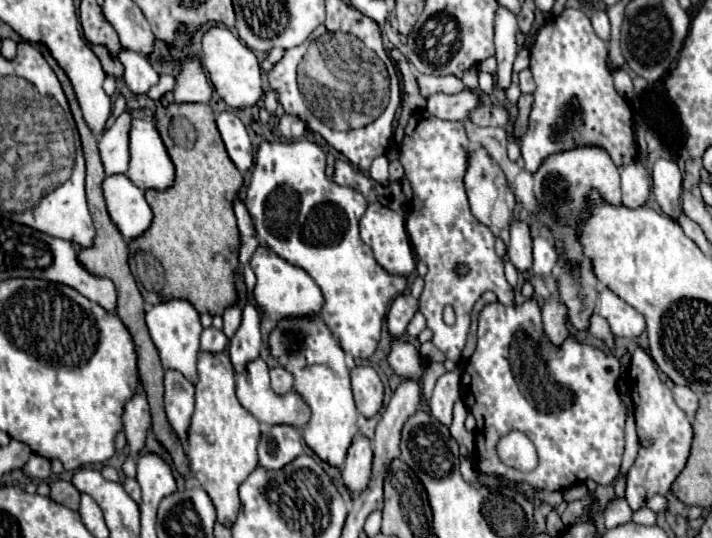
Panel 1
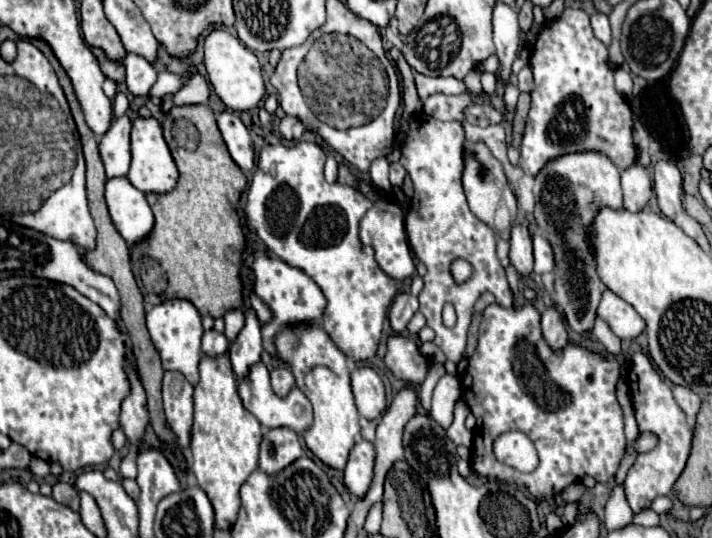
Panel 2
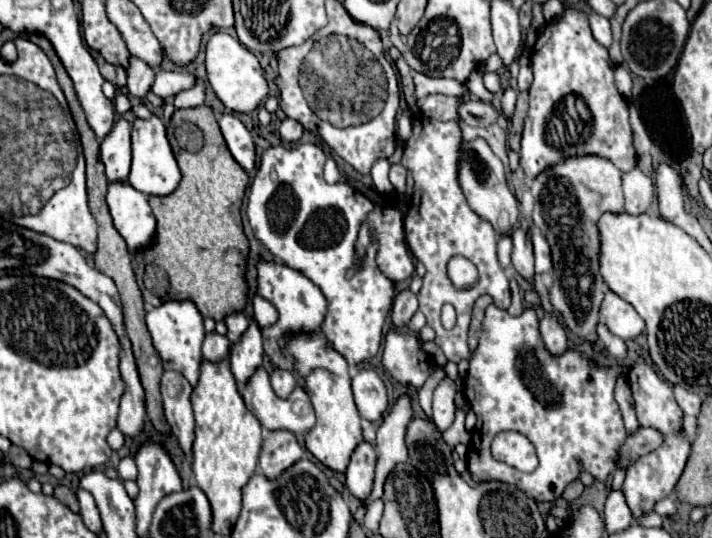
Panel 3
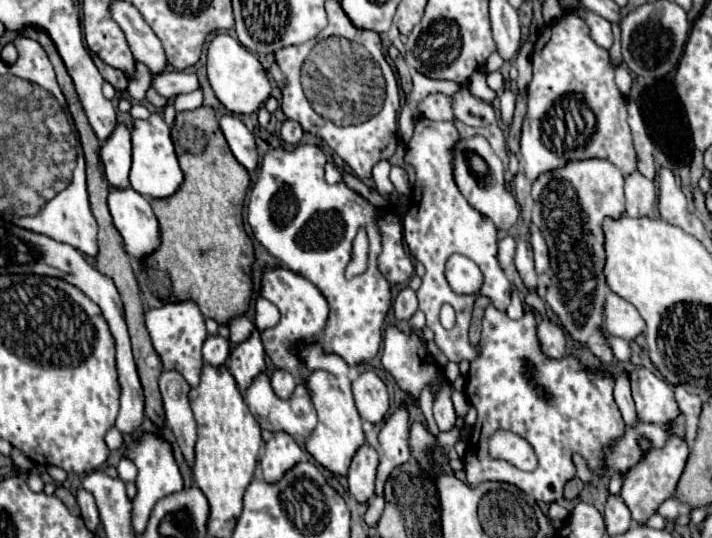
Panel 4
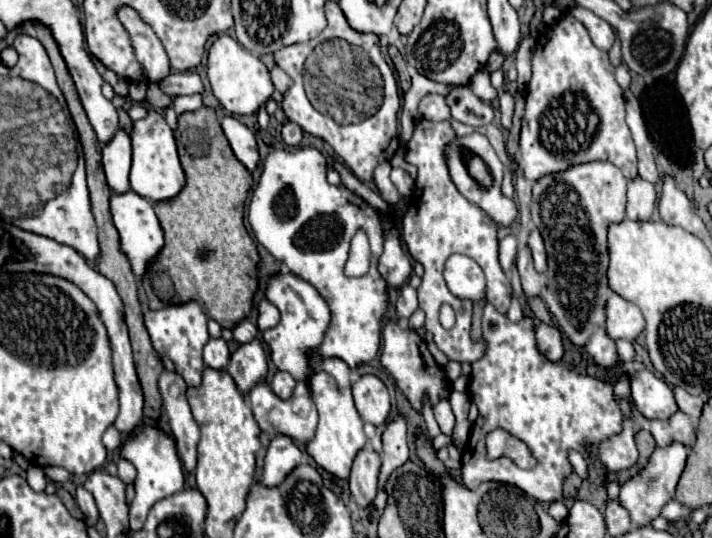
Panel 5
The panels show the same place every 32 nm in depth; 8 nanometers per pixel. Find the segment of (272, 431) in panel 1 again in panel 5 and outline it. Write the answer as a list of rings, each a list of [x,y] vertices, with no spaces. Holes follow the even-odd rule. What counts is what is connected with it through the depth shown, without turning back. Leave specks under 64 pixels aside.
[[[276,434],[270,436],[270,444],[264,454],[264,470],[262,470],[262,482],[266,486],[276,486],[284,476],[296,468],[302,460],[302,450],[294,444],[290,436]]]

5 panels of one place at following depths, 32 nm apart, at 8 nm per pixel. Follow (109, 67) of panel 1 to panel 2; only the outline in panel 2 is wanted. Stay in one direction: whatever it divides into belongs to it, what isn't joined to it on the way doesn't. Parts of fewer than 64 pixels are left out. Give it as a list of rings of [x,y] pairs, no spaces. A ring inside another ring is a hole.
[[[92,48],[92,54],[98,58],[100,68],[108,78],[112,78],[114,82],[124,82],[124,66],[120,62],[108,60],[108,56],[106,56],[106,52],[102,48]]]

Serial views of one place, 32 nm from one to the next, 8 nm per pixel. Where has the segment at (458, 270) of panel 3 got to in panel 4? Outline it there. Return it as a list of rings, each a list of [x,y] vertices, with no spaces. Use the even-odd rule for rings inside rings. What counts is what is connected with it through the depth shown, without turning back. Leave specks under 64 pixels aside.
[[[454,254],[448,264],[446,264],[446,278],[452,286],[454,292],[460,294],[468,294],[472,290],[472,276],[480,274],[480,272],[468,272],[468,268],[476,268],[476,264],[472,260],[468,260],[466,256]]]

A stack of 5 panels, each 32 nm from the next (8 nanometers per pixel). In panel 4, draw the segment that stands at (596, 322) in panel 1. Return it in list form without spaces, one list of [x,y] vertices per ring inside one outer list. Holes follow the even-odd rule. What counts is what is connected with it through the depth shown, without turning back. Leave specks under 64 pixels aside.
[[[602,328],[602,336],[606,338],[608,346],[612,348],[614,358],[616,358],[616,360],[620,360],[620,362],[628,362],[628,358],[630,358],[630,346],[628,346],[628,342],[626,342],[626,340],[622,340],[622,338],[610,336],[610,334],[606,332],[606,328]]]

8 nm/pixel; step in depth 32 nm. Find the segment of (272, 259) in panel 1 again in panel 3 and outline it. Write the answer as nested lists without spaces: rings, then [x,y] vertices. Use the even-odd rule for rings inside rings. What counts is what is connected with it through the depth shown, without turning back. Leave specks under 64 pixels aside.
[[[258,260],[258,296],[268,300],[278,310],[278,320],[272,326],[262,328],[262,340],[264,340],[264,352],[272,358],[272,362],[284,370],[292,370],[292,360],[288,360],[280,352],[280,336],[284,332],[314,332],[322,326],[326,316],[326,298],[322,290],[306,278],[302,272],[282,264],[282,262],[270,262],[270,260]]]

